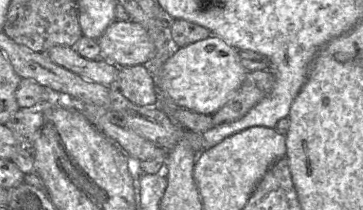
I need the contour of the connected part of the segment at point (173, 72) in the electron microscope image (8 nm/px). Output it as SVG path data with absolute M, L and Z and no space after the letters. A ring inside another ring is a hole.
M210 35L209 37L191 43L187 46L175 48L164 65L160 75L156 77L157 97L158 89L167 95L178 106L205 115L213 115L223 107L235 92L243 84L247 70L242 66L238 50L229 46L221 37Z

